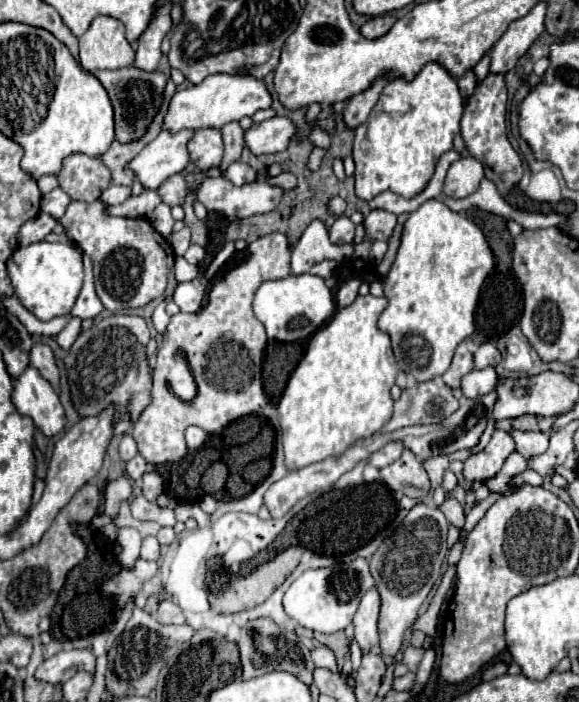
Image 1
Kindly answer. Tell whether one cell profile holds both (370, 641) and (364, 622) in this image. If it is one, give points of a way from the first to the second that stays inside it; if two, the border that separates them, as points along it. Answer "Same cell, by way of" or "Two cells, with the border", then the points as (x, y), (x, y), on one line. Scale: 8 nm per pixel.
Same cell, by way of (370, 632)

